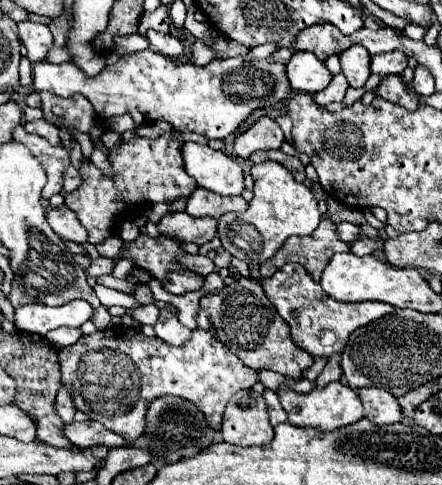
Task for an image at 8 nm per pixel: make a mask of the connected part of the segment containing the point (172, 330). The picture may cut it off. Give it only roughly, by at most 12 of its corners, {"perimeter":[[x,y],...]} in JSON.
{"perimeter":[[168,309],[160,311],[156,337],[182,345],[192,335]]}

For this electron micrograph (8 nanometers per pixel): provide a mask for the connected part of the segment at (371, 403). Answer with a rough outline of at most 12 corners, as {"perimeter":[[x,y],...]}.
{"perimeter":[[362,387],[364,417],[376,425],[404,421],[392,393]]}

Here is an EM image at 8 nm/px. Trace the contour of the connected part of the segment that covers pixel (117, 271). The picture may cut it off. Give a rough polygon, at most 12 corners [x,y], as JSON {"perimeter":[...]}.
{"perimeter":[[119,259],[111,273],[124,279],[132,270],[132,262]]}

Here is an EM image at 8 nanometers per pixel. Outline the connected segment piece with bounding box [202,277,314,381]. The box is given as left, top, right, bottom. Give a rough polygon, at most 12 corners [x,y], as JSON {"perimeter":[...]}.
{"perimeter":[[244,277],[202,307],[250,369],[298,381],[314,363],[260,283]]}

